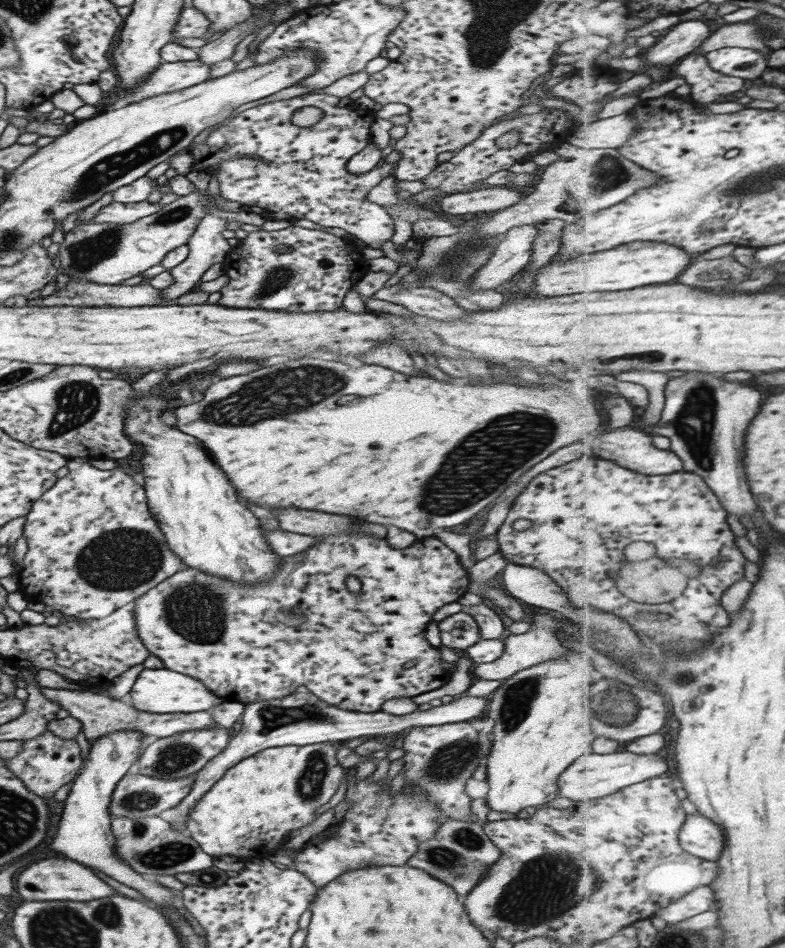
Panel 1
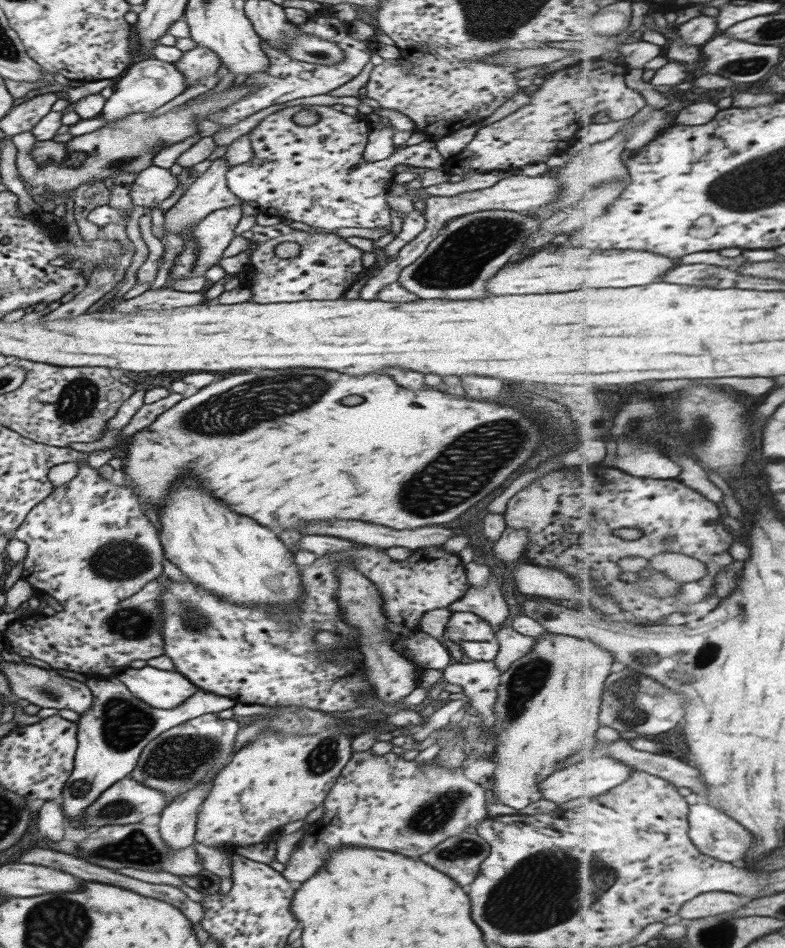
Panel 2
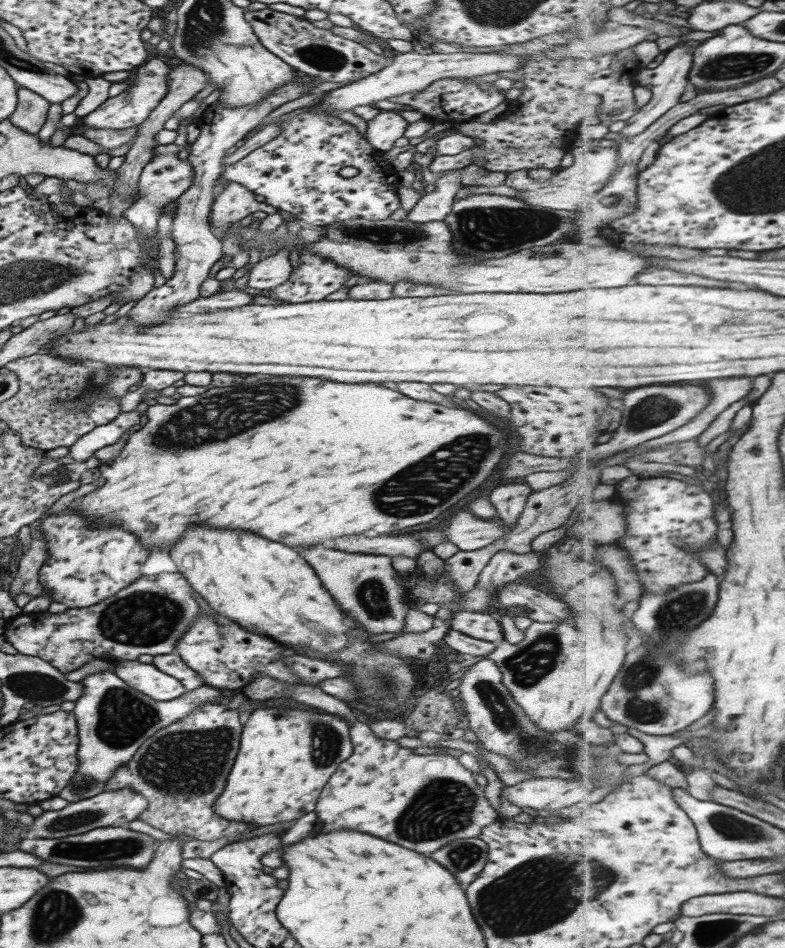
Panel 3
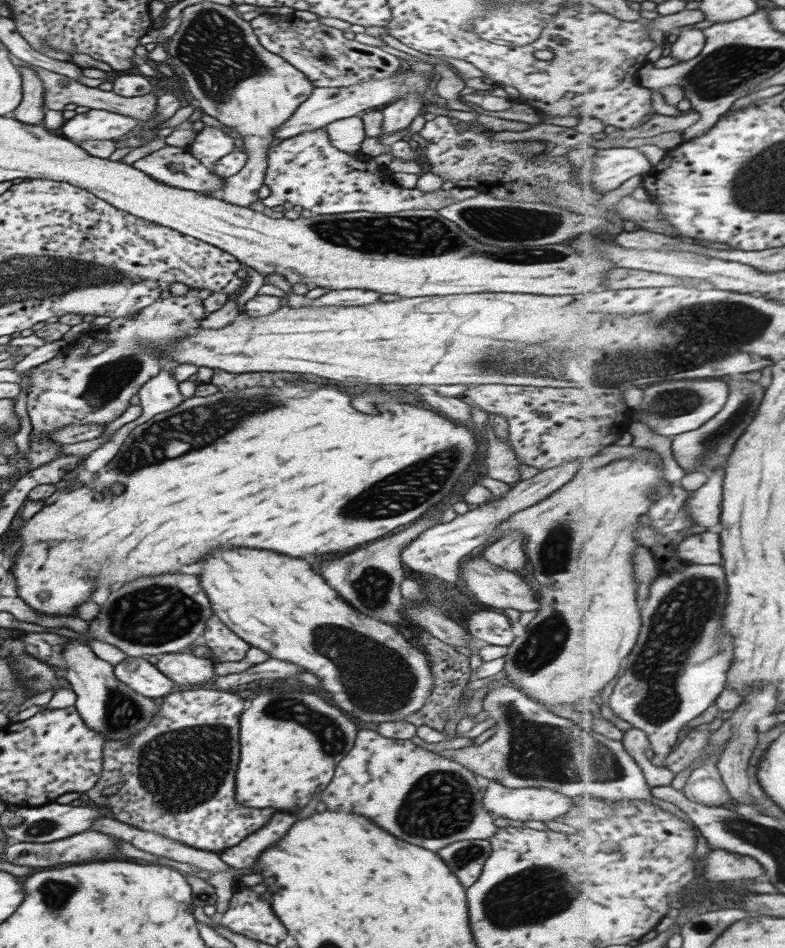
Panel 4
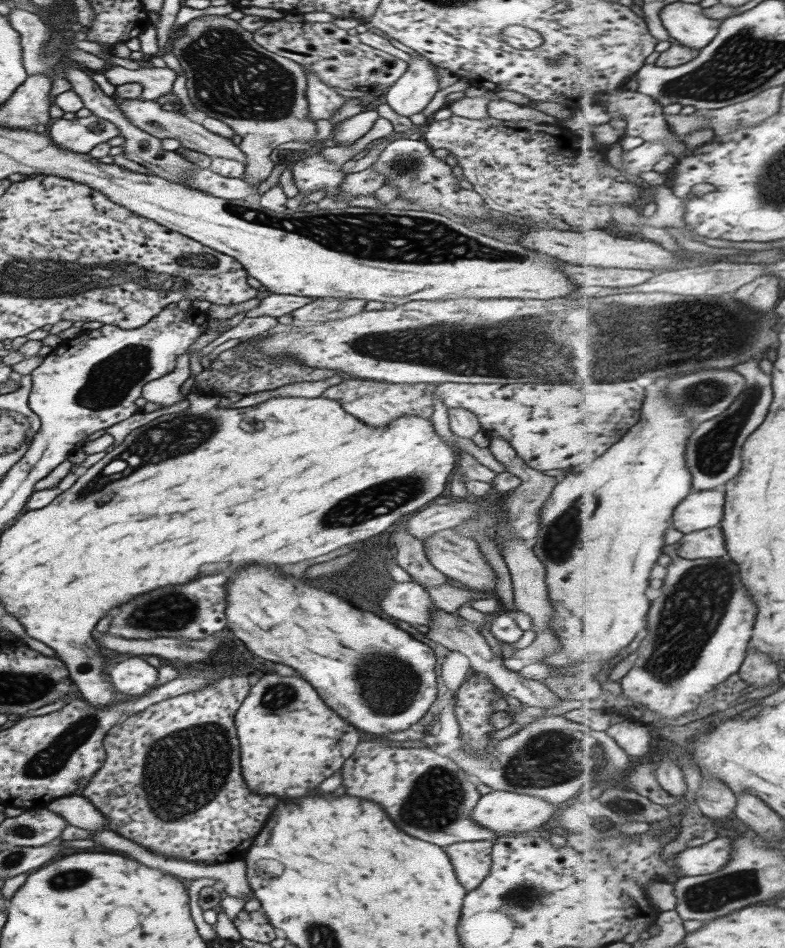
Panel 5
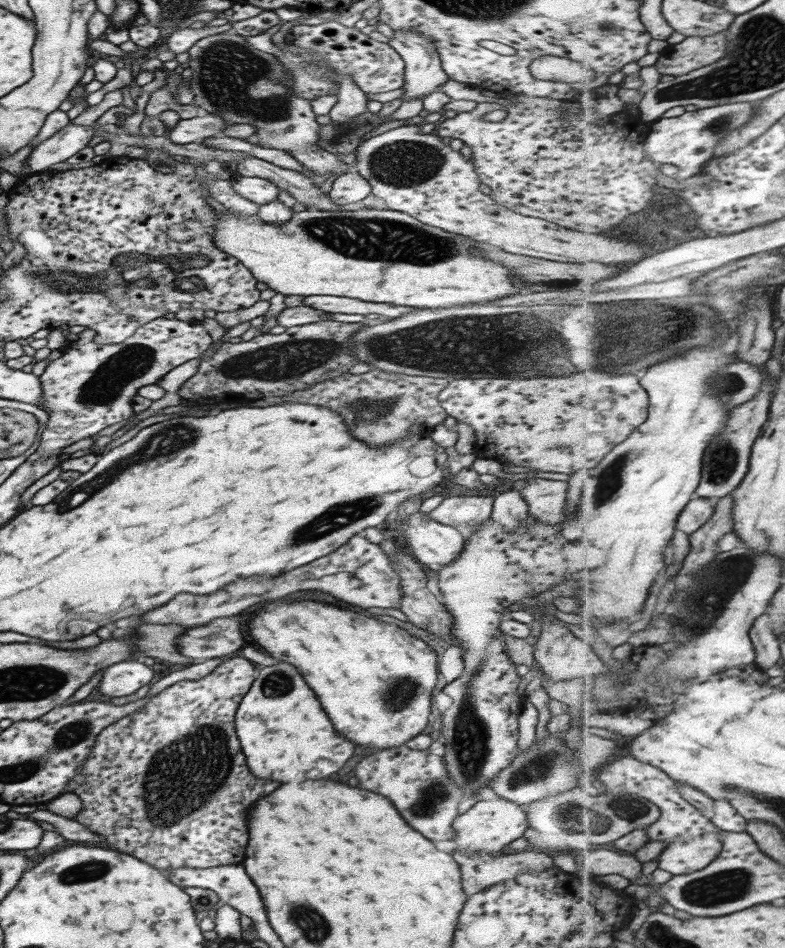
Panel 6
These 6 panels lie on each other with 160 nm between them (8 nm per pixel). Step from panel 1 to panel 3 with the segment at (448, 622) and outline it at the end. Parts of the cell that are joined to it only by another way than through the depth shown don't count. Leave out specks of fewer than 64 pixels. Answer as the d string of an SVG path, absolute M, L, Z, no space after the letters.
M459 610L450 621L451 629L468 637L493 643L503 640L498 619L489 613Z

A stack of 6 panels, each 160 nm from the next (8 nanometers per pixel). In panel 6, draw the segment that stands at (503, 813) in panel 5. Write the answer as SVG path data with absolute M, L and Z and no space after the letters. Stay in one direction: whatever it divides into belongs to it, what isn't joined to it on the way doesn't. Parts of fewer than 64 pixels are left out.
M498 797L495 800L477 801L467 811L457 815L452 826L455 833L452 840L455 843L455 852L465 855L496 855L505 852L510 842L523 836L523 832L527 830L527 821L523 804L515 804Z

